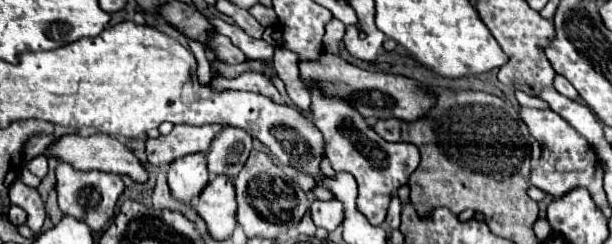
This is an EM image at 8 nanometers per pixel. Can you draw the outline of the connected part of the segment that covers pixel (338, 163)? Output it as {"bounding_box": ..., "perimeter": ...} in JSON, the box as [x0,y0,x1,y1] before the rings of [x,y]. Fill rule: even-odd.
{"bounding_box":[310,81,420,225],"perimeter":[[[310,81],[310,111],[312,121],[324,135],[326,157],[332,163],[334,171],[348,171],[358,181],[358,209],[368,217],[372,225],[380,225],[386,217],[386,209],[390,203],[390,195],[404,183],[408,183],[410,173],[418,167],[420,153],[410,143],[390,143],[384,141],[372,125],[360,115],[360,111],[350,105],[350,101],[332,95],[326,97],[316,81]]]}

